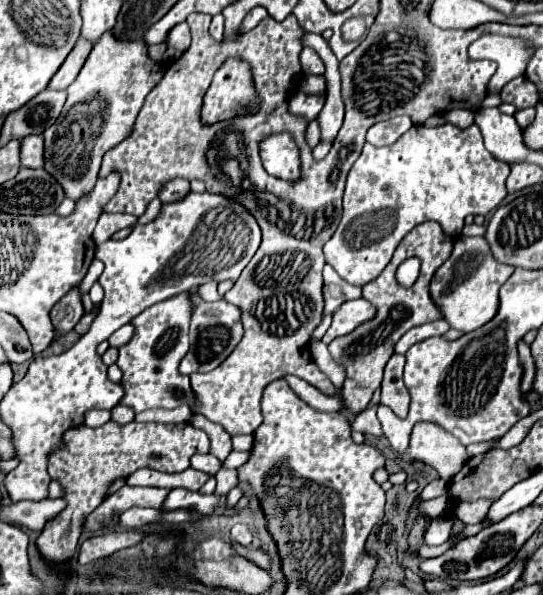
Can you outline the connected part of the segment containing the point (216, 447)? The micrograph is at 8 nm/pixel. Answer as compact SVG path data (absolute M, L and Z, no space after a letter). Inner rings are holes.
M194 414L191 417L191 425L203 429L209 435L211 453L223 463L225 457L231 453L231 437L229 437L229 433L221 425L217 425L217 423L213 423L213 421L209 421L209 419L205 419L203 415L199 414Z

